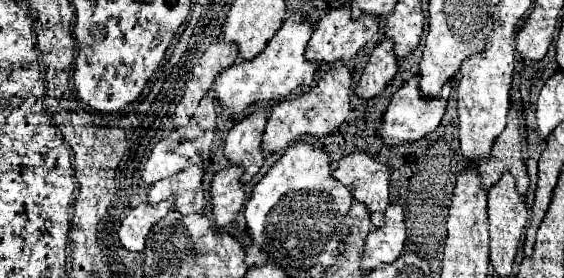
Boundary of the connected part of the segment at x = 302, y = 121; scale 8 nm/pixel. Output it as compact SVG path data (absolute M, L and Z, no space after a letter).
M336 66L328 70L316 86L310 88L310 92L300 94L294 100L284 100L276 106L272 106L268 124L264 130L262 148L264 152L278 152L288 148L290 144L298 142L300 136L326 136L334 128L338 128L348 118L348 104L350 104L350 88L352 88L352 72L346 66Z

